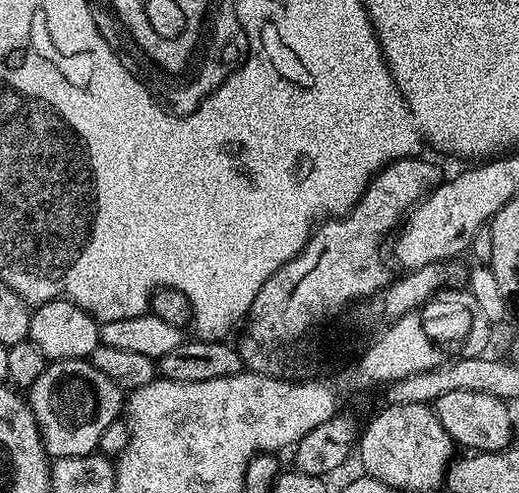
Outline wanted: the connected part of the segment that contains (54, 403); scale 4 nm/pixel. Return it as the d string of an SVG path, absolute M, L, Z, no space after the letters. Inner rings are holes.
M90 359L53 360L48 363L41 378L37 378L37 382L33 382L29 389L29 403L39 427L44 450L48 457L60 460L70 456L90 456L98 449L101 434L105 434L105 426L120 419L124 411L125 392L109 382L109 378L105 378L105 374L101 374L101 370L97 370L97 366L93 366Z

